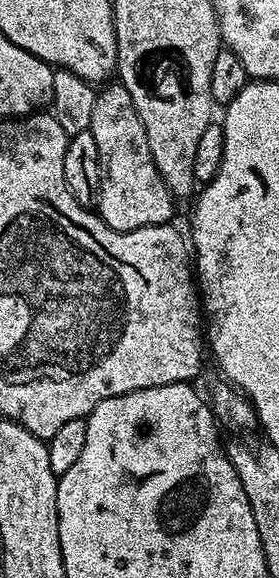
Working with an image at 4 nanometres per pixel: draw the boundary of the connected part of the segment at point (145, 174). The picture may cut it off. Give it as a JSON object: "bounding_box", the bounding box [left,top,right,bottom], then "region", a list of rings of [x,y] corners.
{"bounding_box":[88,81,174,231],"region":[[[112,81],[97,90],[88,132],[98,145],[102,165],[100,220],[115,231],[133,231],[169,222],[173,218],[174,196],[158,173],[158,165],[154,165],[154,153],[150,153],[146,129],[138,117],[138,109],[134,109],[134,97],[130,97],[123,83]]]}

